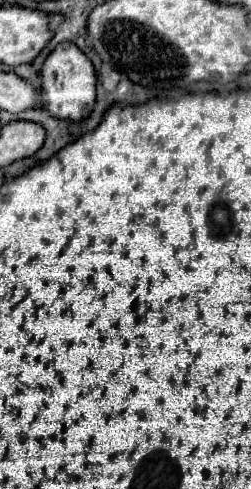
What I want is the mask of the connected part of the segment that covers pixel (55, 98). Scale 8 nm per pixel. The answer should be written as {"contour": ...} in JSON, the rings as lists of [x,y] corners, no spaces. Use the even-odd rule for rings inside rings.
{"contour":[[[72,43],[56,45],[56,49],[46,57],[40,69],[42,79],[42,103],[44,109],[58,119],[72,119],[82,121],[92,113],[94,99],[96,99],[96,73],[90,59]]]}

